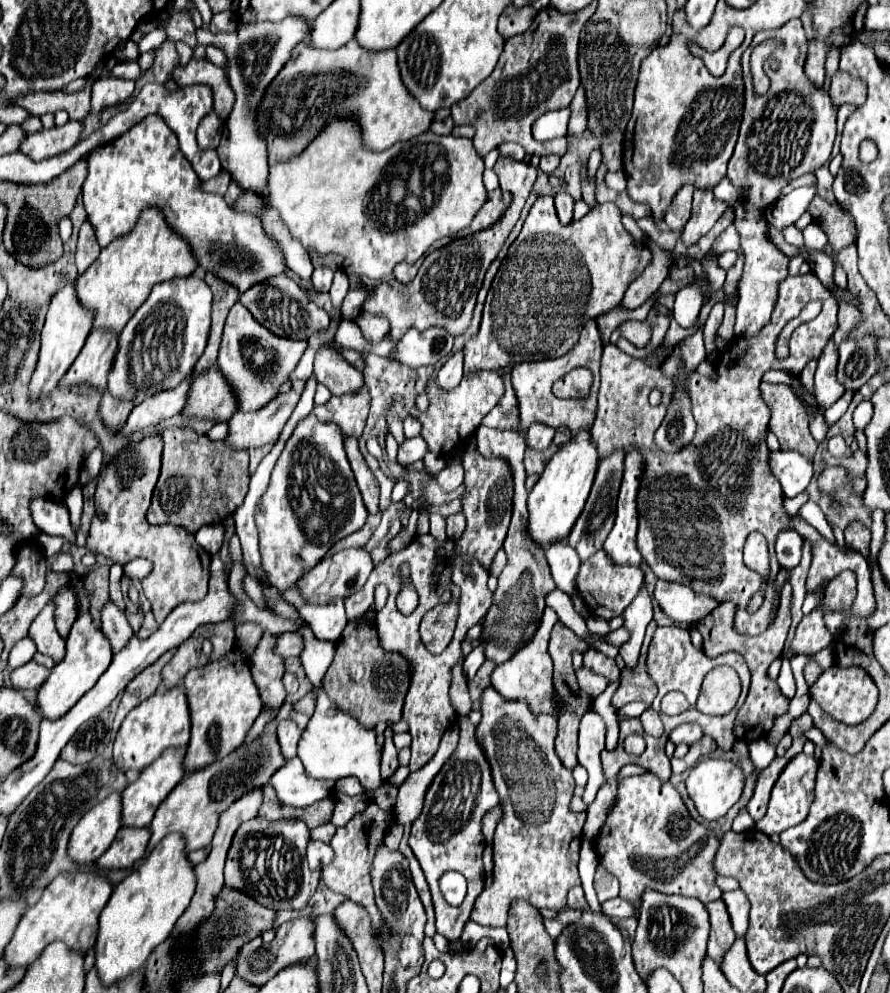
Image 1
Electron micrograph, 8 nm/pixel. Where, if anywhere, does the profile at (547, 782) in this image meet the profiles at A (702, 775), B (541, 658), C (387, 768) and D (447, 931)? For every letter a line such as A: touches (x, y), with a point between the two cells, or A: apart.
A: apart
B: touches (522, 701)
C: apart
D: touches (489, 763)

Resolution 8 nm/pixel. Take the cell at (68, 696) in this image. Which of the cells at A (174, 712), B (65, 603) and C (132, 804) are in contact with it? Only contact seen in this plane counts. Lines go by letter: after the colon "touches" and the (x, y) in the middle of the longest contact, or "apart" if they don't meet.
A: apart
B: touches (72, 625)
C: apart

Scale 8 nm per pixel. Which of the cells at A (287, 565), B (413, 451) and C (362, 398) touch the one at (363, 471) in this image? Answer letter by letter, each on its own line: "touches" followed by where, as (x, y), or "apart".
A: touches (354, 476)
B: apart
C: touches (351, 436)

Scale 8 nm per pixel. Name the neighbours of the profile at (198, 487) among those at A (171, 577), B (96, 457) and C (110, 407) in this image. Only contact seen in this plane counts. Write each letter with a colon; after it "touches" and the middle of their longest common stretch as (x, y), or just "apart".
A: touches (152, 493)
B: apart
C: apart

